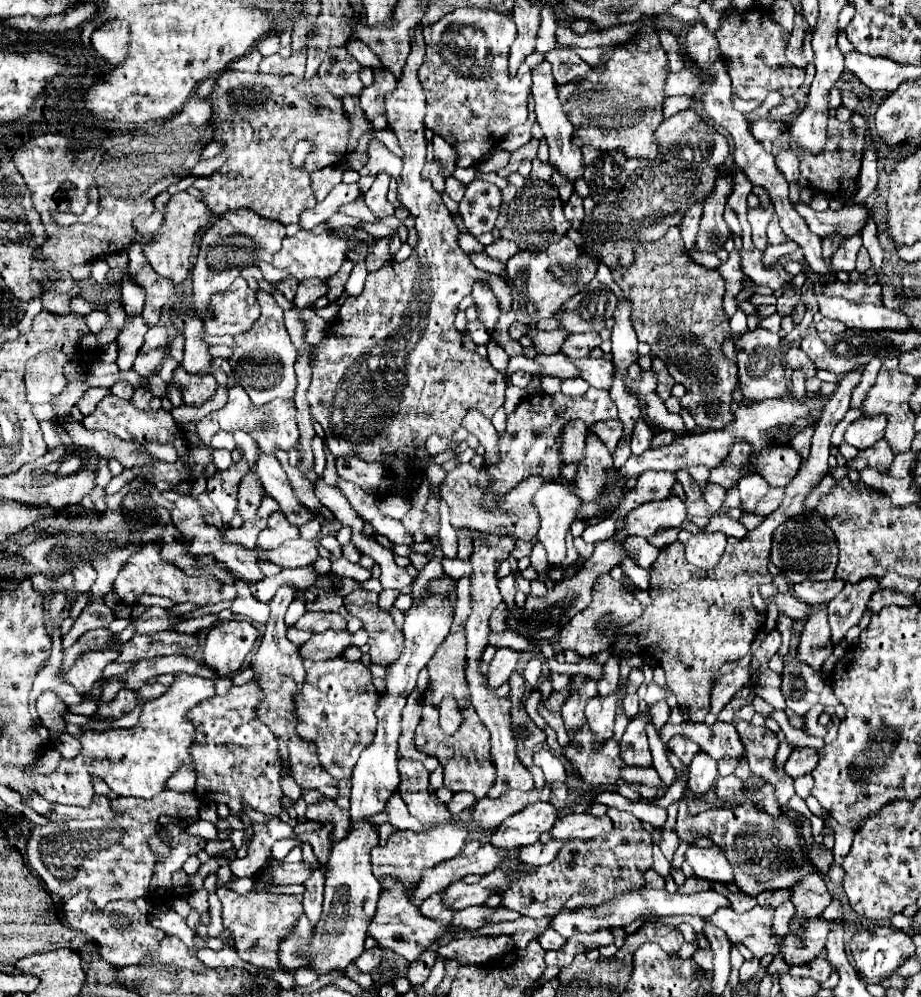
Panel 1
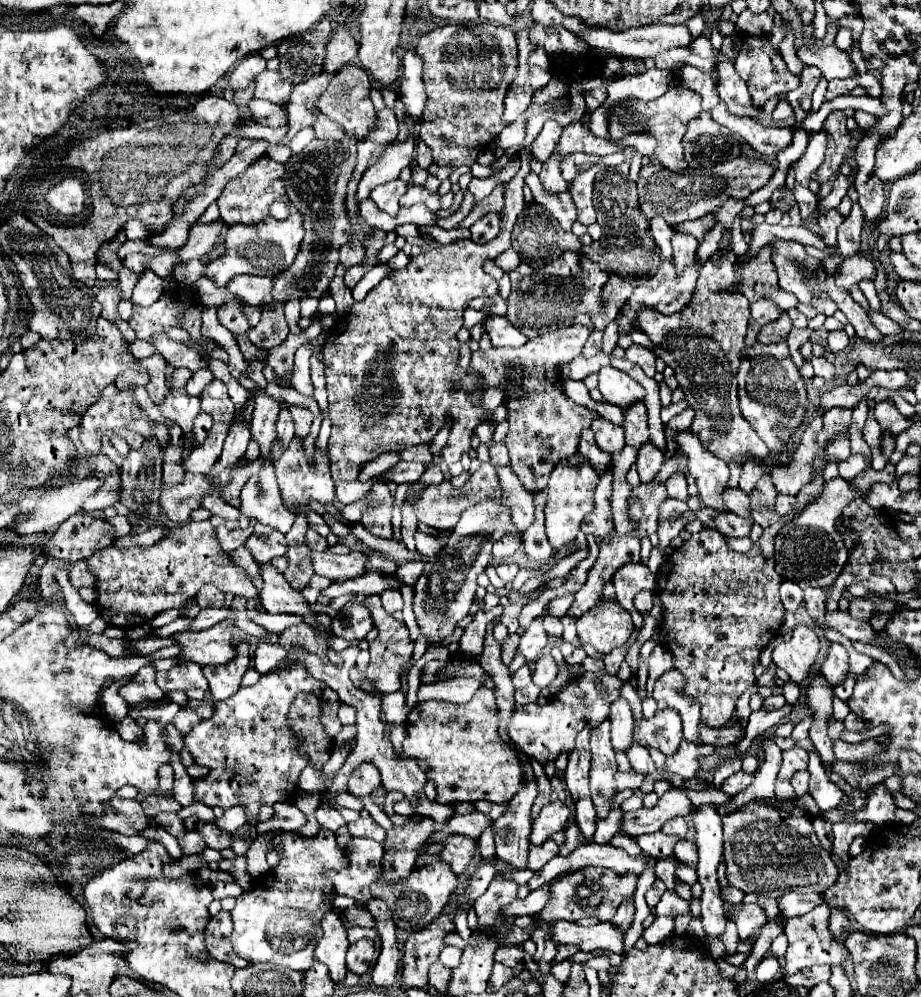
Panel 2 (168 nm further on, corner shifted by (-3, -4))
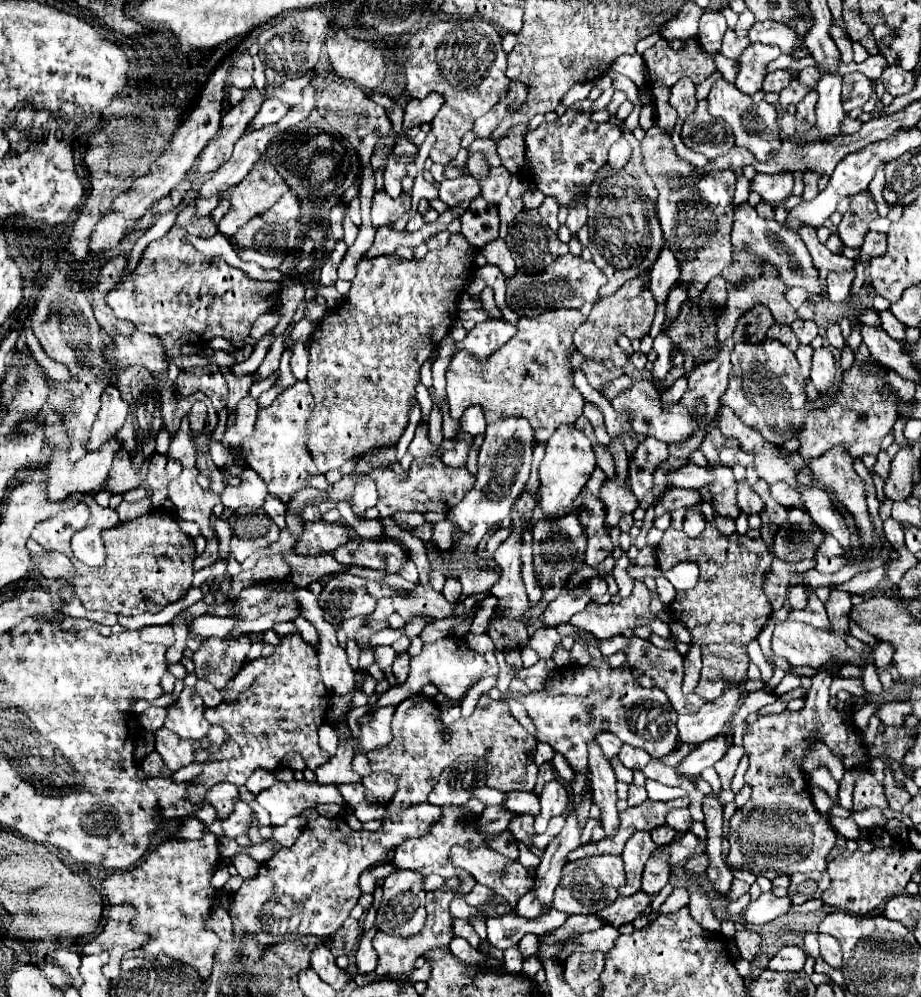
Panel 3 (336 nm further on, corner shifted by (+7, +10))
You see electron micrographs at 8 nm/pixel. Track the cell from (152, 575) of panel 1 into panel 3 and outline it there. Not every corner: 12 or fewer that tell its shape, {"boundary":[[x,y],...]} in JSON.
{"boundary":[[168,510],[102,532],[114,614],[160,612],[192,582]]}

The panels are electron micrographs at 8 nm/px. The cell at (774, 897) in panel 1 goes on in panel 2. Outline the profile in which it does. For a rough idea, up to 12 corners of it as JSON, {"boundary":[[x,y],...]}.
{"boundary":[[786,892],[778,908],[786,918],[802,916],[822,904],[822,894]]}

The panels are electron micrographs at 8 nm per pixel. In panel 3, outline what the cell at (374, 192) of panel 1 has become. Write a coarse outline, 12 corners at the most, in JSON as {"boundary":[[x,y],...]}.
{"boundary":[[392,154],[384,170],[384,190],[392,198],[400,196],[400,180],[406,164],[416,156]]}

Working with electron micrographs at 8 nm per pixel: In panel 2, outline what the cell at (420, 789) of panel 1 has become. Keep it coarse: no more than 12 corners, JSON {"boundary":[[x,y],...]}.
{"boundary":[[452,836],[440,856],[460,876],[468,870],[478,842]]}

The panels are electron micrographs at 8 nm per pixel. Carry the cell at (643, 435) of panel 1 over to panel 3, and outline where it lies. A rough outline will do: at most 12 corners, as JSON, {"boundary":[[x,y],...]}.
{"boundary":[[646,438],[638,444],[628,472],[640,500],[668,458],[668,444]]}

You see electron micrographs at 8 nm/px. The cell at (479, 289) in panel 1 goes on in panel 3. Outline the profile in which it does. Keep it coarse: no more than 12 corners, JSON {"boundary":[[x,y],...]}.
{"boundary":[[506,320],[476,324],[456,350],[488,358],[516,334]]}

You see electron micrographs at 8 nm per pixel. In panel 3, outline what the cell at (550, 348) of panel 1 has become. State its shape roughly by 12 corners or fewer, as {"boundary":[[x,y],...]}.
{"boundary":[[580,310],[520,318],[446,370],[450,416],[522,416],[546,442],[582,416],[566,354]]}

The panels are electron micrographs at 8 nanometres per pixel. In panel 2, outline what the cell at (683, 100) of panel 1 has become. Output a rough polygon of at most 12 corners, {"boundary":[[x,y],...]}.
{"boundary":[[720,102],[712,118],[744,138],[760,156],[790,146],[792,128],[762,126],[728,114]]}

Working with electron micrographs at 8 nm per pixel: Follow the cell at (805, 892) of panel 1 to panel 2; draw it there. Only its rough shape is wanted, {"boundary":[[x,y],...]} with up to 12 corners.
{"boundary":[[826,902],[786,922],[786,974],[844,964]]}

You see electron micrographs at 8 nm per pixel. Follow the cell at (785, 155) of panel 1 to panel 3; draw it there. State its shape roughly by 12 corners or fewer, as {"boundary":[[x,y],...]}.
{"boundary":[[802,228],[798,236],[812,254],[822,278],[828,272],[846,272],[854,260],[830,252],[814,228]]}

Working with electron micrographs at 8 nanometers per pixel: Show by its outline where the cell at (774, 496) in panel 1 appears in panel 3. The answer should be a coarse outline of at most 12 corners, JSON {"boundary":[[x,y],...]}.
{"boundary":[[784,482],[772,484],[772,498],[784,508],[800,506],[800,494]]}

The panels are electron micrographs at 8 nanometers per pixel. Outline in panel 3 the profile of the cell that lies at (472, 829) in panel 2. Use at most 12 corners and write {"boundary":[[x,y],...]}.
{"boundary":[[442,808],[376,832],[316,818],[230,896],[234,938],[334,934],[360,872]]}

